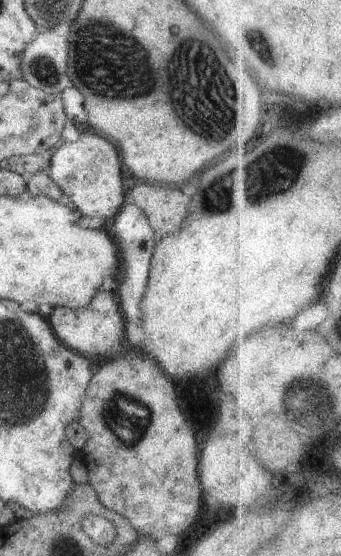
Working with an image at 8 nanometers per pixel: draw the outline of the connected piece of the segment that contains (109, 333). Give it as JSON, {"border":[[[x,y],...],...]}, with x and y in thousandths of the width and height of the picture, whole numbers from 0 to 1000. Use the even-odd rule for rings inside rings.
{"border":[[[287,520],[270,547],[240,558],[158,552],[152,567],[135,574],[176,615],[249,642],[331,640],[352,631],[372,631],[364,568],[326,525]]]}

